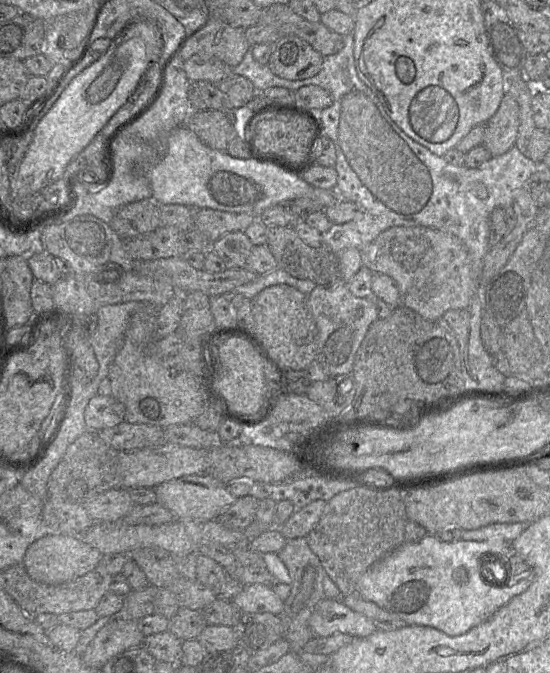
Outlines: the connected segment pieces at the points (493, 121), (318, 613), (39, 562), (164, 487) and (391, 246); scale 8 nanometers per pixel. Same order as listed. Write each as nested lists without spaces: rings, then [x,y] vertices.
[[[506,92],[497,112],[485,124],[482,144],[492,156],[509,151],[518,137],[520,110],[514,97]]]
[[[324,598],[315,606],[310,627],[314,637],[328,637],[336,633],[367,637],[377,630],[369,618],[350,609],[341,599],[330,598]]]
[[[48,535],[33,542],[26,551],[23,565],[29,576],[38,583],[60,585],[93,571],[104,554],[79,537]]]
[[[209,473],[187,475],[163,482],[155,487],[156,502],[168,508],[176,519],[209,521],[216,519],[235,500],[226,484],[221,483]]]
[[[391,227],[360,250],[363,266],[374,273],[390,276],[397,284],[401,304],[418,312],[424,318],[437,321],[449,309],[466,309],[476,294],[478,283],[474,278],[469,254],[454,235],[428,227]]]

